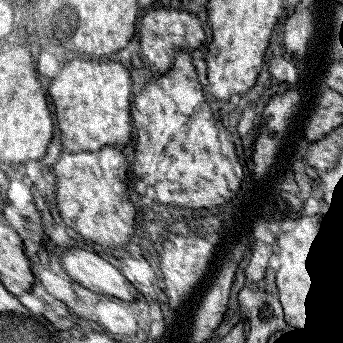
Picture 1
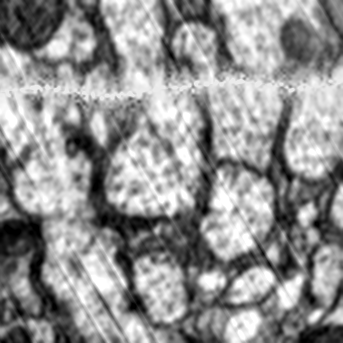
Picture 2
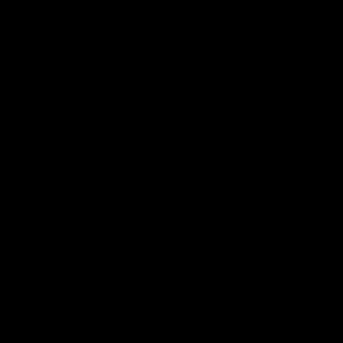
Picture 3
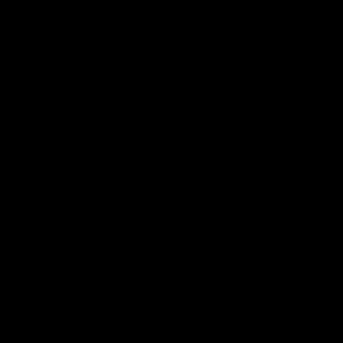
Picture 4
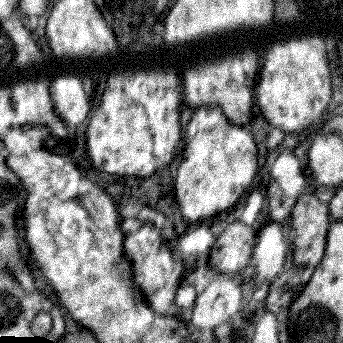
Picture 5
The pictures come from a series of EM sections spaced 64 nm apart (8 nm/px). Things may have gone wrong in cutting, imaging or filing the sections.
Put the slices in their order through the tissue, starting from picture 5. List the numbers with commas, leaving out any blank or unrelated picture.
5, 2, 1

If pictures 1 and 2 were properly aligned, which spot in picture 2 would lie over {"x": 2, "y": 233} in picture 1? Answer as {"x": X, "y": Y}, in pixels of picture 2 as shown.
{"x": 325, "y": 251}

